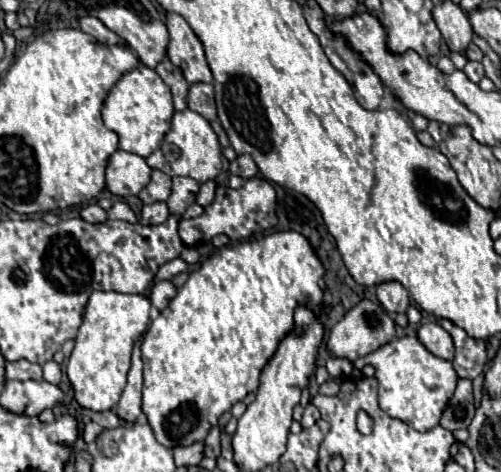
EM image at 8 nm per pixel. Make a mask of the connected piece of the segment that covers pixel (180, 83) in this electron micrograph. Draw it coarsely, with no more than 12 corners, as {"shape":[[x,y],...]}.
{"shape":[[164,59],[156,73],[172,89],[174,107],[186,109],[188,83],[182,71]]}

